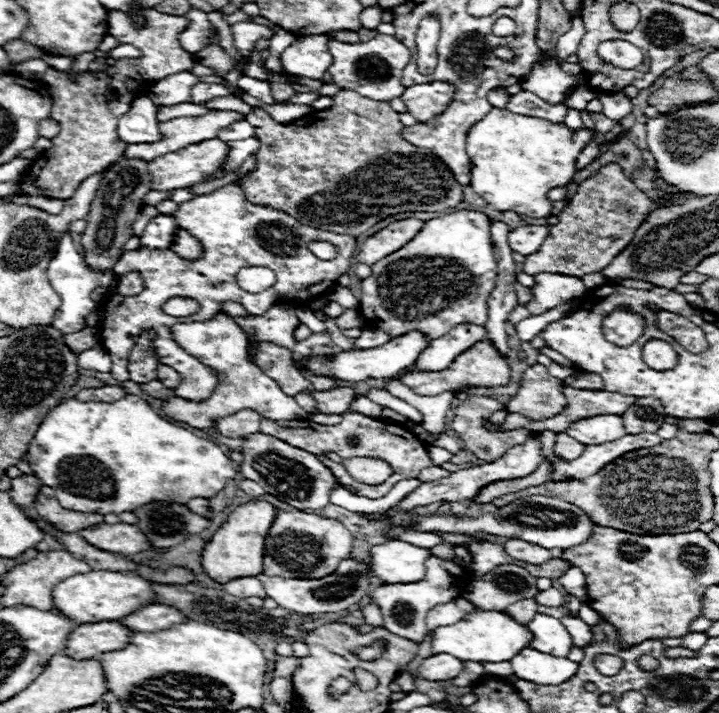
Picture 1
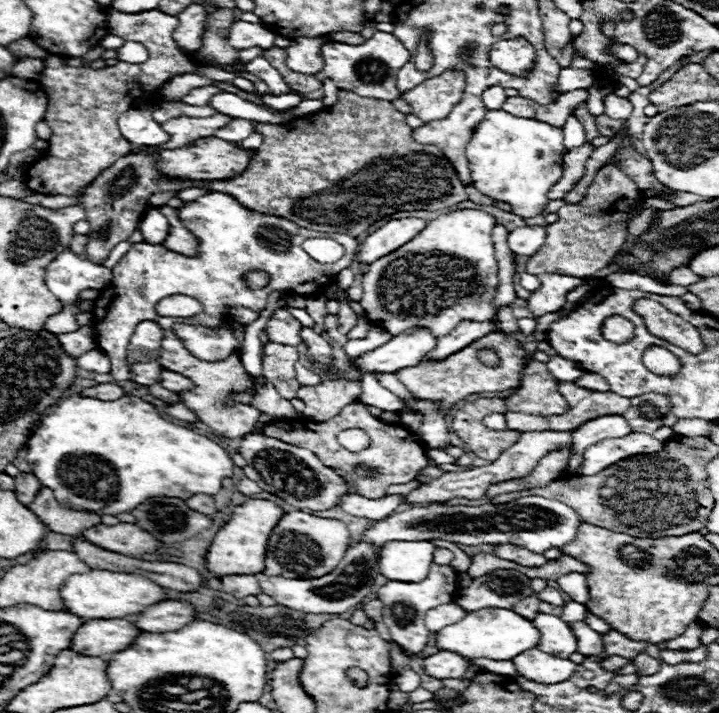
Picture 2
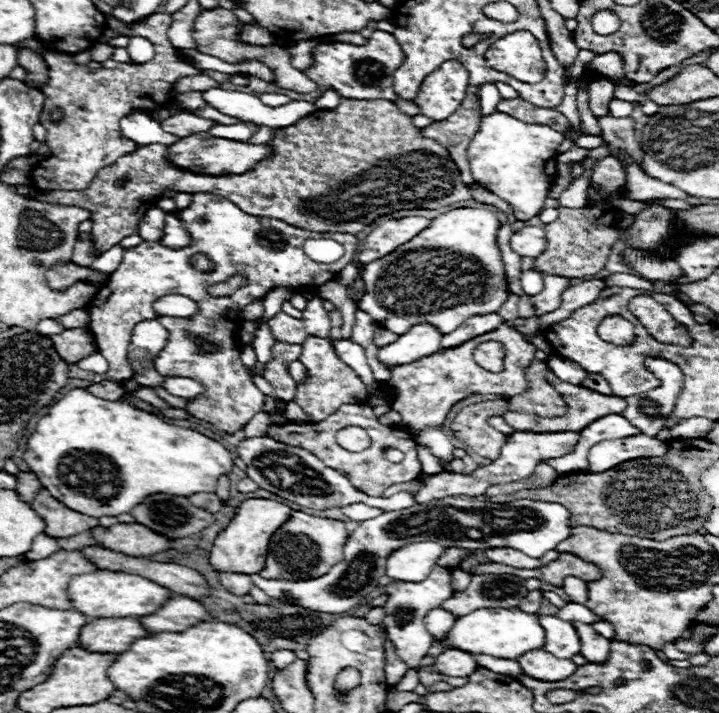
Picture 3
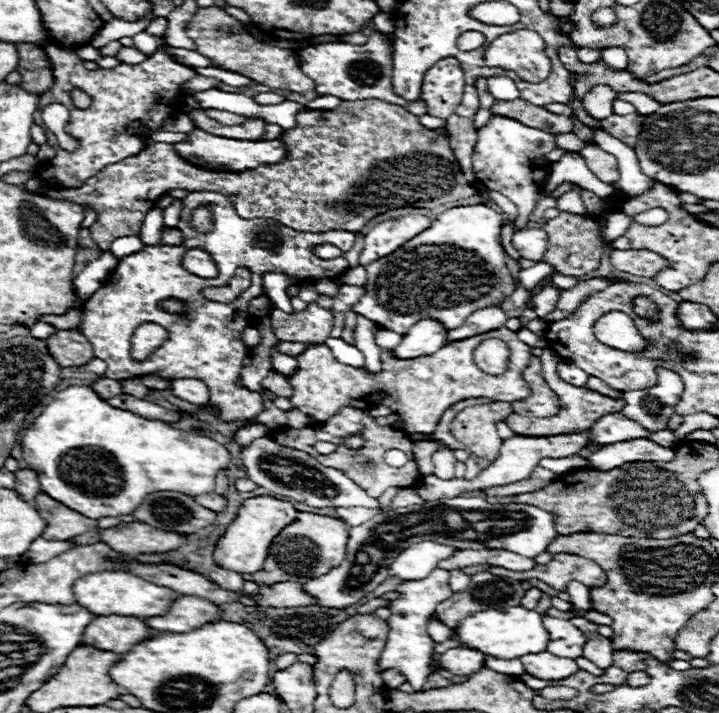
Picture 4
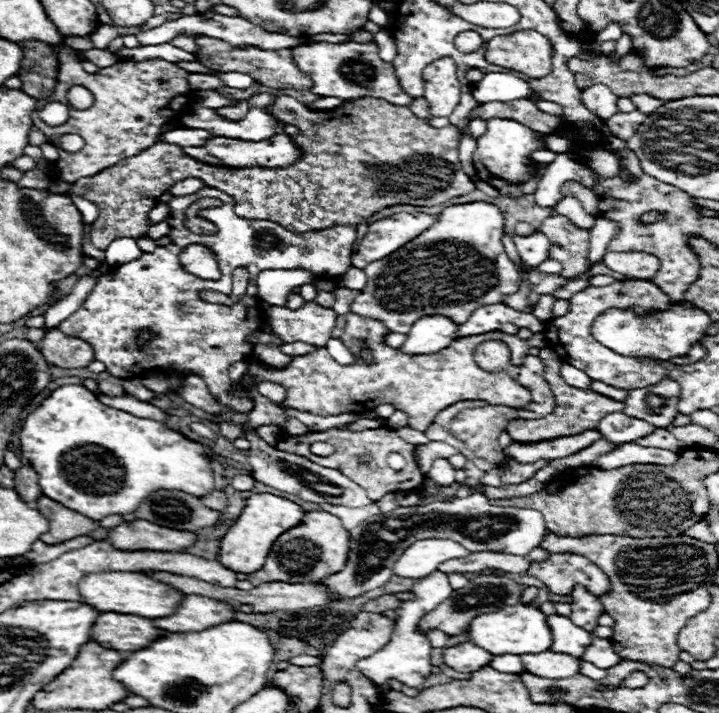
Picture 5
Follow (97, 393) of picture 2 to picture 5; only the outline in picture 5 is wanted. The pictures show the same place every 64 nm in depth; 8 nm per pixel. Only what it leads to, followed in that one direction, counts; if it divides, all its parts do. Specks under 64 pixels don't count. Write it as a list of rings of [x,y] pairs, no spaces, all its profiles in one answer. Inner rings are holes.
[[[108,372],[98,374],[98,386],[100,386],[100,392],[106,396],[124,396],[126,394],[122,388],[122,378],[114,378]]]

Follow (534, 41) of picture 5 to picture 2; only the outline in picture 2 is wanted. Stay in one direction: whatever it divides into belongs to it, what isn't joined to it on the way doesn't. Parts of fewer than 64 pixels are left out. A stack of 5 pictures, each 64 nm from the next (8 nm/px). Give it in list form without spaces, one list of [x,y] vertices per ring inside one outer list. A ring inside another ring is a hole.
[[[526,38],[500,40],[490,48],[490,62],[494,62],[496,68],[502,68],[502,72],[516,76],[528,74],[534,66],[534,58],[536,52]]]

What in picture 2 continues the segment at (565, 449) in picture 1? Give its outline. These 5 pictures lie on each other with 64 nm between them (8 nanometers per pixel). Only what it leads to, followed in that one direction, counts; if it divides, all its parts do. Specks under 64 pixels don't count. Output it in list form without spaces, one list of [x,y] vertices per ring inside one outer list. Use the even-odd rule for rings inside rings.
[[[568,450],[564,452],[552,452],[548,456],[544,456],[538,466],[534,468],[534,472],[526,478],[518,478],[518,480],[510,480],[510,482],[500,482],[500,484],[492,484],[486,490],[488,498],[494,498],[498,494],[508,494],[508,492],[518,492],[524,488],[538,488],[538,486],[546,486],[550,484],[550,480],[556,480],[562,472],[562,466],[568,460]]]

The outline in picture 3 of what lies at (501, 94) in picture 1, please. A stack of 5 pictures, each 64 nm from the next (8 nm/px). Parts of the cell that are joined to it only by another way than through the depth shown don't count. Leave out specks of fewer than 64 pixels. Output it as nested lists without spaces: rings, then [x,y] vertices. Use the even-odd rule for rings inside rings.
[[[482,84],[478,94],[480,94],[480,100],[482,100],[482,118],[494,114],[496,112],[496,104],[502,100],[498,90],[494,90],[492,84]]]

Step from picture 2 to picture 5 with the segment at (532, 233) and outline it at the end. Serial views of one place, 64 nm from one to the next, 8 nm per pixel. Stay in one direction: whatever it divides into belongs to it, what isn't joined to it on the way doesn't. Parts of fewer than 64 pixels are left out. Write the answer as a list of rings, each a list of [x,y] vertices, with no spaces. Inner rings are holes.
[[[542,232],[528,236],[528,238],[514,236],[514,244],[516,244],[516,250],[518,250],[522,262],[528,264],[530,268],[538,268],[544,260],[548,260],[550,242]]]

